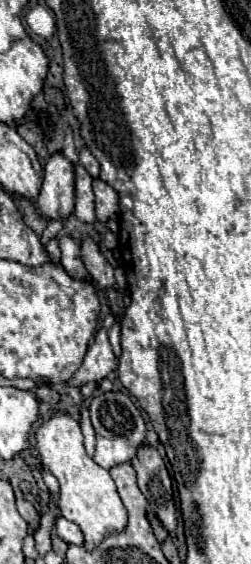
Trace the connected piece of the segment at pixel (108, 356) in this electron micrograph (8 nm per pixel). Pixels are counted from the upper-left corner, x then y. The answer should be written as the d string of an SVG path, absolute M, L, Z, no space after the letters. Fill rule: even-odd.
M106 316L104 322L102 322L102 328L96 332L96 338L94 338L94 344L88 348L88 354L84 356L84 362L82 366L76 370L76 374L66 380L68 386L84 386L88 382L100 382L108 376L108 372L112 372L116 368L116 356L110 348L110 342L108 342L108 336L106 336L106 330L112 326L114 322L114 316Z

